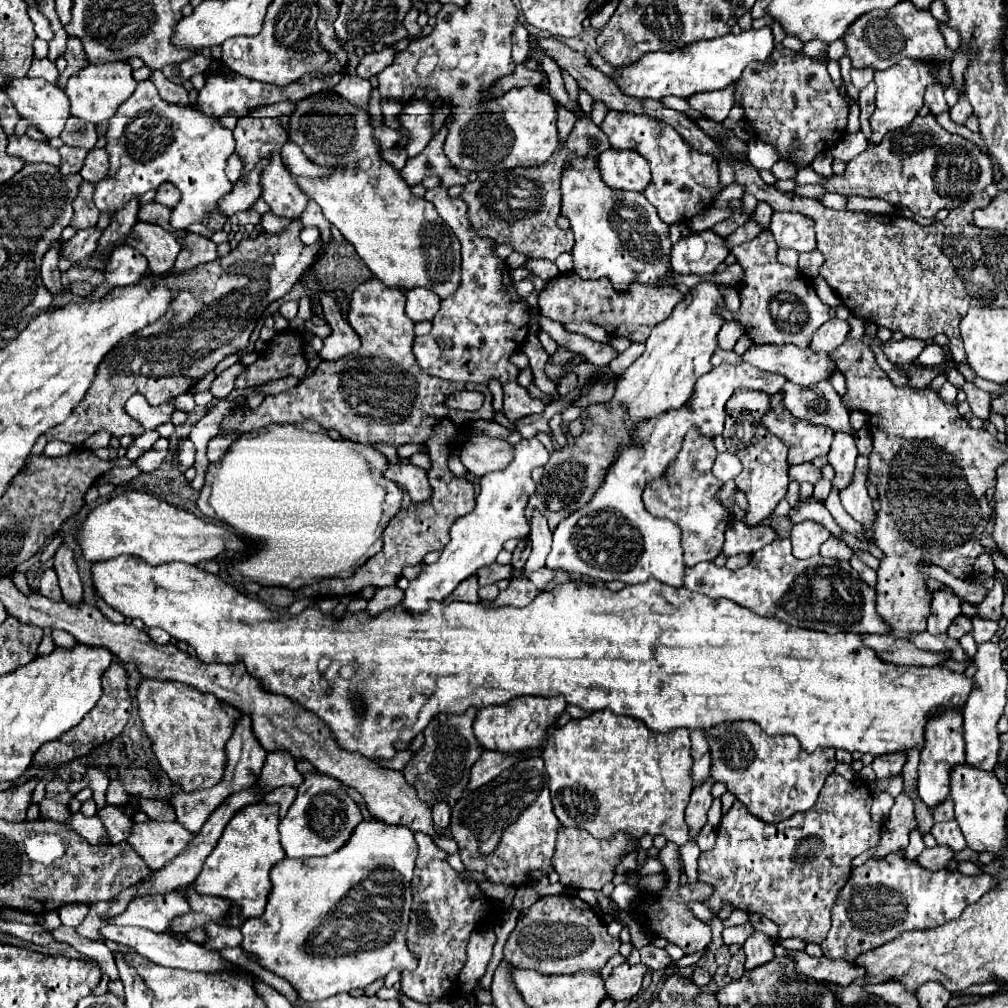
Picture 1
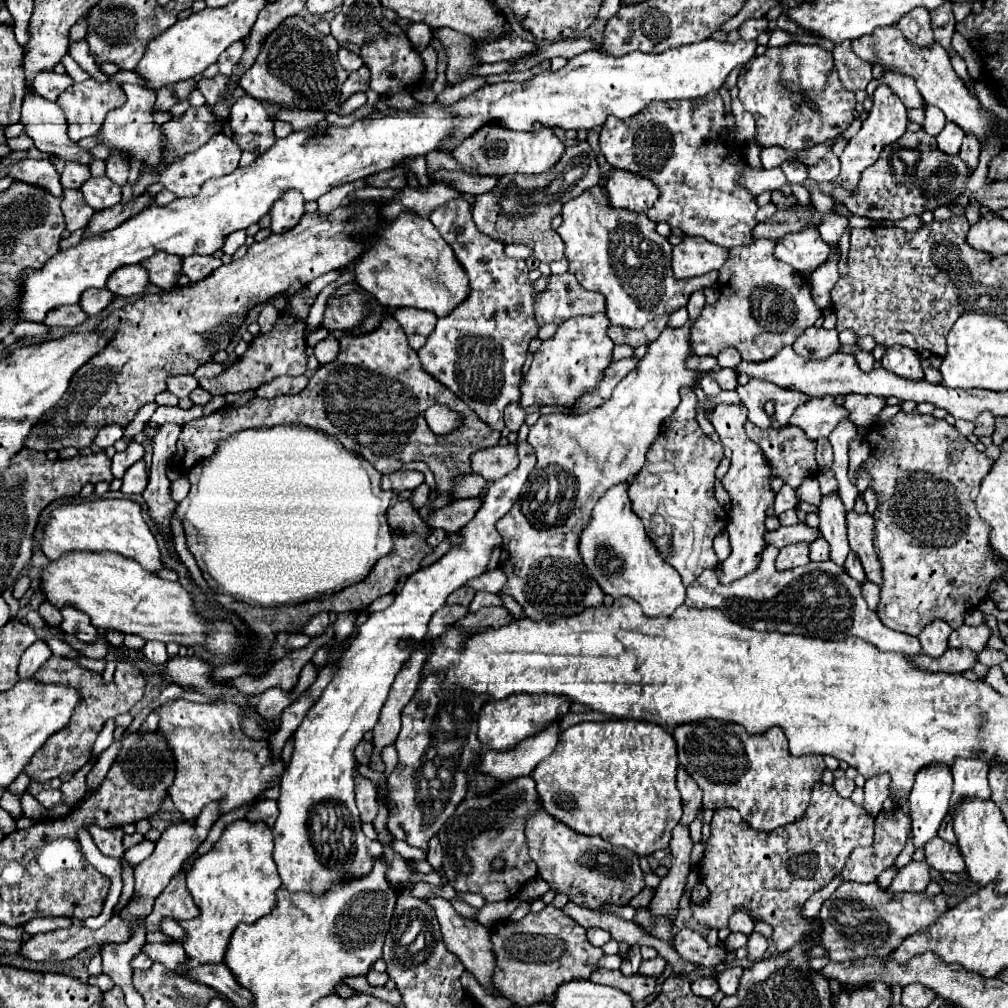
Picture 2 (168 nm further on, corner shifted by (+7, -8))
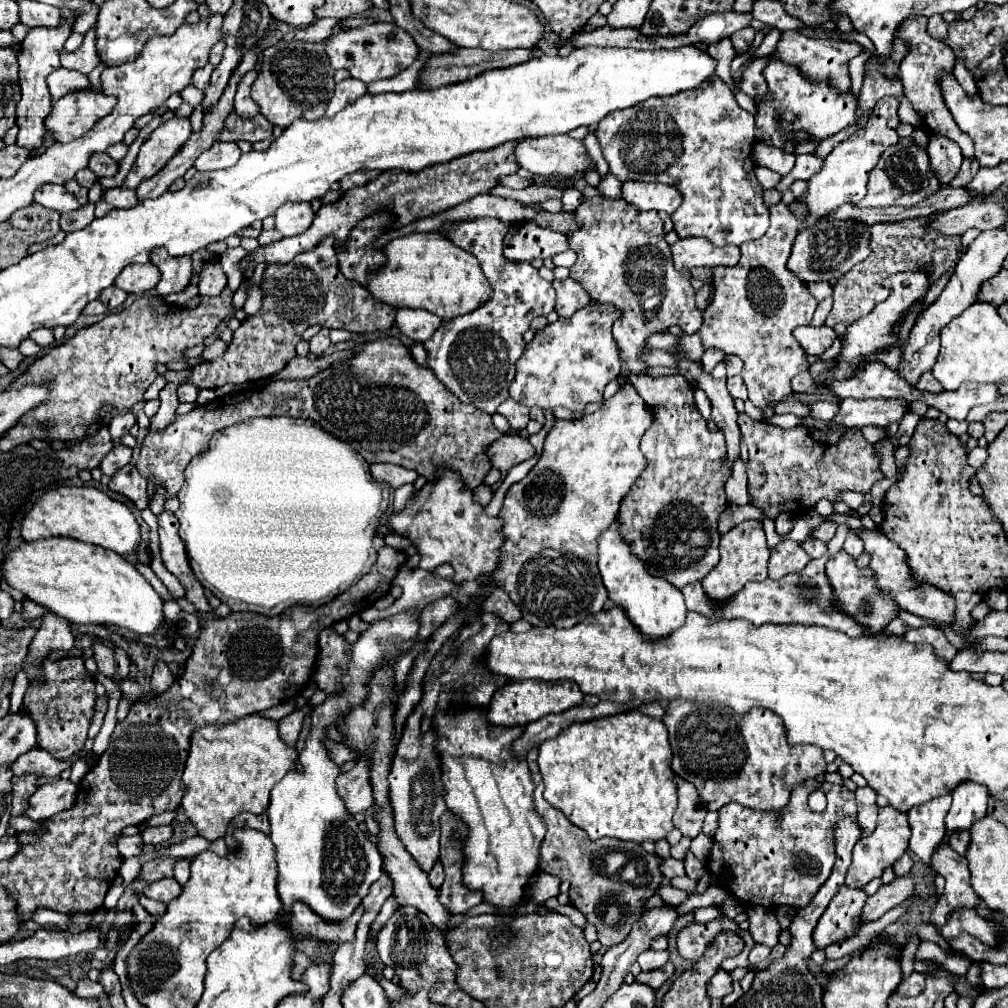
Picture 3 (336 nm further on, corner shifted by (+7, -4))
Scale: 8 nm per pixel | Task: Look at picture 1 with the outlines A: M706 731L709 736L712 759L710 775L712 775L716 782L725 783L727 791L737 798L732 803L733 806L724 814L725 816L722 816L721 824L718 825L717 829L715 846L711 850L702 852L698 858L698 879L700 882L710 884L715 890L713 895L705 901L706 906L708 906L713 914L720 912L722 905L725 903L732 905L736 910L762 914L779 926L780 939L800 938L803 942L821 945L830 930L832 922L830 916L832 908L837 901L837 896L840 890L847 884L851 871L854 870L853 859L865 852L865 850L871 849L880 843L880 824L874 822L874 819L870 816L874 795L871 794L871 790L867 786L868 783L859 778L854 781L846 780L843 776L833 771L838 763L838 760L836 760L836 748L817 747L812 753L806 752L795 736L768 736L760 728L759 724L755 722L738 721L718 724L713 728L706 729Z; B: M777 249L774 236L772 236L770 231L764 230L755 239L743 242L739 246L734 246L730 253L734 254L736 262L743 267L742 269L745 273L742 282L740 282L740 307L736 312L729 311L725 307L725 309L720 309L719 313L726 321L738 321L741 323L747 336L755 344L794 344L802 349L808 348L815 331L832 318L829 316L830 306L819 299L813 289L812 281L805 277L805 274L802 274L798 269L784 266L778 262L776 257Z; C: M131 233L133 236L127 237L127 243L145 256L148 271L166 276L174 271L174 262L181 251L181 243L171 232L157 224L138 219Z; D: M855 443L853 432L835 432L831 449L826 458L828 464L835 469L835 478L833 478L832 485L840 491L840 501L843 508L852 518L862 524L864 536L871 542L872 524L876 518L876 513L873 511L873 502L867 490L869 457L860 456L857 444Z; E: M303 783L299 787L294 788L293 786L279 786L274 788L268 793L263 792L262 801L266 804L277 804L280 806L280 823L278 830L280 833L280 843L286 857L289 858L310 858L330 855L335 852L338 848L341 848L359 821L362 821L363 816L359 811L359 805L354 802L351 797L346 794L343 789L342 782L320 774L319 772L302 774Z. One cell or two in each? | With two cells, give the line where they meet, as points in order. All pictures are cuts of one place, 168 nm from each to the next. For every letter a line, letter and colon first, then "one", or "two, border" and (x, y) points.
A: two, border (833, 771), (824, 780), (812, 806), (778, 822), (761, 819), (737, 799)
B: one
C: one
D: two, border (859, 454), (855, 461), (850, 481), (840, 491)
E: two, border (297, 788), (294, 799), (281, 819)

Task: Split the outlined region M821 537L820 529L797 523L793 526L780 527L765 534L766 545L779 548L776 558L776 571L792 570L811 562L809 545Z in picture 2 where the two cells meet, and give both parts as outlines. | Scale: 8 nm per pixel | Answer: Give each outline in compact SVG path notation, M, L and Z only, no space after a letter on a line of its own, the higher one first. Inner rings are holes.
M797 523L793 526L780 527L778 530L768 531L765 534L766 545L775 545L779 549L789 544L805 542L809 545L821 537L820 529L807 526L805 523Z
M799 542L789 544L779 549L776 558L776 571L792 570L799 566L805 566L811 562L809 558L809 544Z

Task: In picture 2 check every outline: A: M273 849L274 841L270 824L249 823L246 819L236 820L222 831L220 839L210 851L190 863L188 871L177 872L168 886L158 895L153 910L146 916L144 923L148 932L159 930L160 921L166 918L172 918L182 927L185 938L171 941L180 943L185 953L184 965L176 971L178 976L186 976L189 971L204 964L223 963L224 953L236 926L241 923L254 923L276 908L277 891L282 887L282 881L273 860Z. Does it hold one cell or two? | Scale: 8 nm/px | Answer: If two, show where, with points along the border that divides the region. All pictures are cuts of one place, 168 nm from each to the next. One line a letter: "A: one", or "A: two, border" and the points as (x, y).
A: two, border (184, 872), (185, 886), (192, 896), (198, 914), (189, 919), (177, 921)

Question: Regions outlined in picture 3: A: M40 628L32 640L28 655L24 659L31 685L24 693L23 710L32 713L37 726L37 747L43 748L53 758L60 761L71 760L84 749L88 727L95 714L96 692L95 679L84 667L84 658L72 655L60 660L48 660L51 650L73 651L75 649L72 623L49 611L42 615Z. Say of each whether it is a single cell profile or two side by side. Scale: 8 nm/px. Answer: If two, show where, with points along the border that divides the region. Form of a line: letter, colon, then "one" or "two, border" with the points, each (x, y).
A: two, border (46, 658), (40, 665), (41, 680), (32, 684)

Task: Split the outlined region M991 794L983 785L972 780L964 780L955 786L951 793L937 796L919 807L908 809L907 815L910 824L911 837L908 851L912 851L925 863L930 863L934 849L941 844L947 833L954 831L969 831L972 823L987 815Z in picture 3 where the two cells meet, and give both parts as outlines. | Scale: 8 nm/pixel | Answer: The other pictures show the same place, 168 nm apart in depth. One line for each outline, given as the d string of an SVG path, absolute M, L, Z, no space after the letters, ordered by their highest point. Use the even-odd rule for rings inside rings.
M964 780L951 791L953 802L945 818L947 833L969 831L972 823L987 815L991 794L983 785Z
M949 793L908 809L911 830L908 851L912 851L925 863L930 863L934 849L947 837L945 818L951 802L953 799Z

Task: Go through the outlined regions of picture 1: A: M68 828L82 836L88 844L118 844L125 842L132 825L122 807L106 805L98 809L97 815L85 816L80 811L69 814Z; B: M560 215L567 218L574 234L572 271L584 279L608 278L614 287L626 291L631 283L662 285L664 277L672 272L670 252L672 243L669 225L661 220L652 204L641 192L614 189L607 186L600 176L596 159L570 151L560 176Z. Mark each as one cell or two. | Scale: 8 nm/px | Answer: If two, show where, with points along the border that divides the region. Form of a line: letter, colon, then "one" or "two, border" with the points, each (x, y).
A: two, border (96, 815), (106, 832), (106, 840), (108, 842)
B: one

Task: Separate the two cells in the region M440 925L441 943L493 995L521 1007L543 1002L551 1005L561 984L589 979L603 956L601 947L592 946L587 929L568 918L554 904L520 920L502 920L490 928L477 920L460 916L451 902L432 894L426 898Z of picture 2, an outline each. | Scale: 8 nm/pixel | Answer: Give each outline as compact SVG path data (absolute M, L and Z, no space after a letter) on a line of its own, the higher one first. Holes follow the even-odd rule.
M432 894L426 898L429 907L433 908L435 919L440 925L441 943L444 943L445 951L451 952L457 960L464 965L465 971L472 973L474 977L493 995L497 995L492 987L492 976L495 969L495 957L493 956L489 928L479 924L477 920L460 916L451 902Z
M554 904L535 914L528 913L520 920L502 920L489 928L491 947L495 957L495 969L492 976L492 987L502 1000L513 1002L521 1007L532 1006L543 1002L551 1005L555 999L555 993L561 984L571 983L571 980L589 979L592 972L598 968L598 961L603 956L601 947L592 946L587 937L587 929L580 926L573 918L568 918L560 908Z

